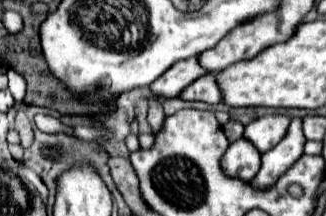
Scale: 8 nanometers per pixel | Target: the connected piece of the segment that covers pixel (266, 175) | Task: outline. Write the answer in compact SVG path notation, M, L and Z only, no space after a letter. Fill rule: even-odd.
M295 117L287 129L287 135L279 141L279 145L275 145L271 151L263 153L261 157L261 169L255 175L255 179L251 181L253 187L269 187L273 185L301 155L303 155L303 147L305 141L303 139L303 119Z

